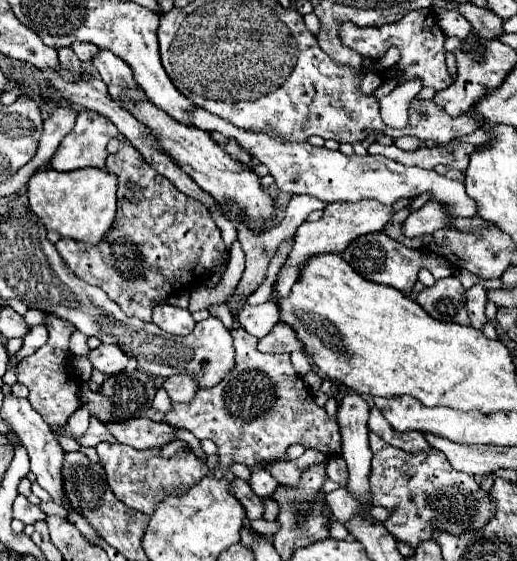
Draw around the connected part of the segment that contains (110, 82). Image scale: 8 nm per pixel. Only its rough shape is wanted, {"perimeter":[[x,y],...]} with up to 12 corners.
{"perimeter":[[100,50],[92,64],[112,98],[148,100],[130,66]]}

